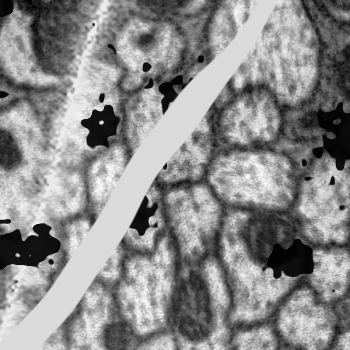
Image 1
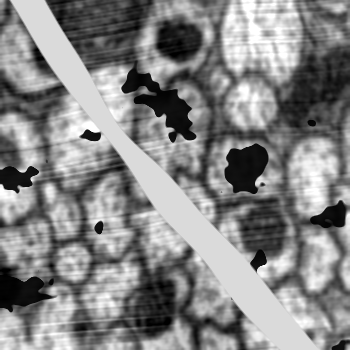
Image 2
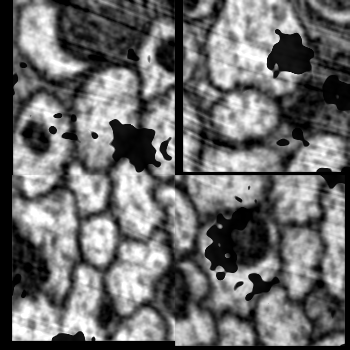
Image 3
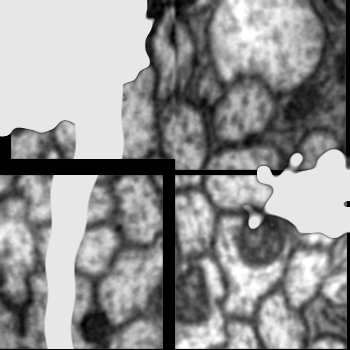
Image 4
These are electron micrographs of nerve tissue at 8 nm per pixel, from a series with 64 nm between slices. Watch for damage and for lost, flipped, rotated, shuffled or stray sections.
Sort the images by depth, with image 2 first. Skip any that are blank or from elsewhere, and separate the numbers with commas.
2, 3, 4, 1

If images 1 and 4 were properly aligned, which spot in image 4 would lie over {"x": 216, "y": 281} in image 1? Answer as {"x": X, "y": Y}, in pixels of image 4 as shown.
{"x": 214, "y": 274}

